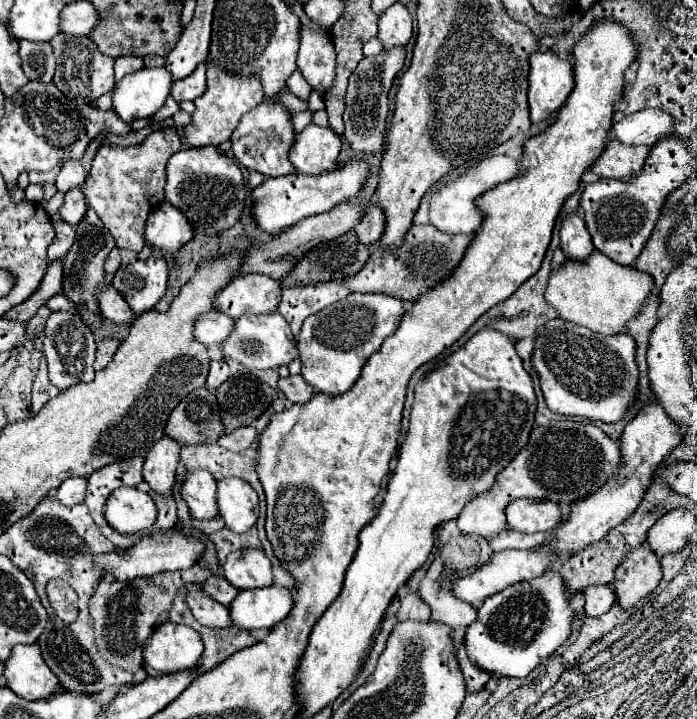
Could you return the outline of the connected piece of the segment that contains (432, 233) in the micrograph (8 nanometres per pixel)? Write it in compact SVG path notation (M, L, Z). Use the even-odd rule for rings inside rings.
M414 225L404 237L402 247L384 249L378 247L362 271L346 279L346 285L352 291L360 293L384 293L398 297L402 301L416 301L420 293L436 287L440 281L452 275L454 267L460 263L466 247L470 245L472 235L450 235L438 231L434 225Z

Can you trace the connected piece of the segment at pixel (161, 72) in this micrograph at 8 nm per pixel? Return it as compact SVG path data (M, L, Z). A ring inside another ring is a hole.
M142 67L116 83L114 111L126 123L154 115L170 95L172 75L166 67Z

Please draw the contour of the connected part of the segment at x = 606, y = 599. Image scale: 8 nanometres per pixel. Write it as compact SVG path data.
M602 585L602 587L588 587L584 591L586 595L586 615L588 617L598 617L602 613L606 613L614 601L616 601L616 595L614 595L614 589L610 585Z

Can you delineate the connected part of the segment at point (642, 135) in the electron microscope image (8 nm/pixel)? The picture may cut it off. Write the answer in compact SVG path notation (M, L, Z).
M642 109L612 125L608 139L618 139L628 145L656 145L662 137L676 137L674 117L658 109Z

